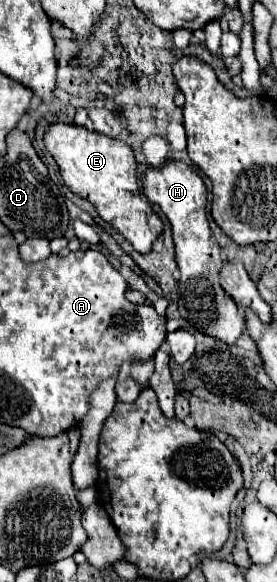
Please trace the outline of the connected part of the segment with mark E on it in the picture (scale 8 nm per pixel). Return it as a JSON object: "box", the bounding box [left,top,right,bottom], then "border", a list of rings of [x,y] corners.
{"box":[43,123,163,253],"border":[[[51,123],[43,143],[57,161],[65,187],[93,203],[99,217],[129,239],[139,253],[149,253],[153,241],[163,233],[163,223],[153,211],[151,203],[139,191],[137,163],[131,147],[125,141],[67,123]]]}

